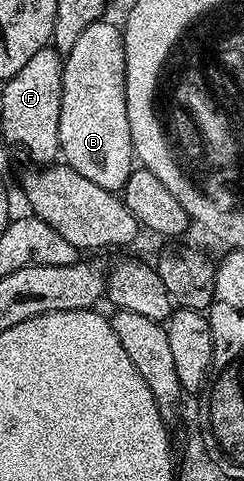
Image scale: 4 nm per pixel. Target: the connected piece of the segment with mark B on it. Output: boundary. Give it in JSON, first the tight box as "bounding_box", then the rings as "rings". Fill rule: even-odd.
{"bounding_box":[59,22,135,193],"rings":[[[105,22],[87,25],[79,41],[64,52],[59,155],[71,169],[75,169],[75,173],[83,173],[87,181],[95,181],[99,189],[121,193],[127,185],[127,177],[131,177],[135,169],[135,156],[131,145],[131,125],[127,121],[122,28]]]}

